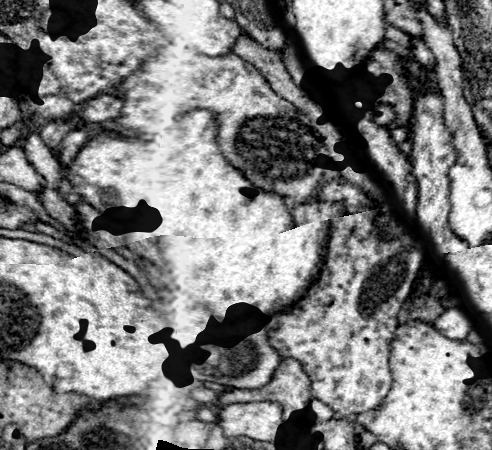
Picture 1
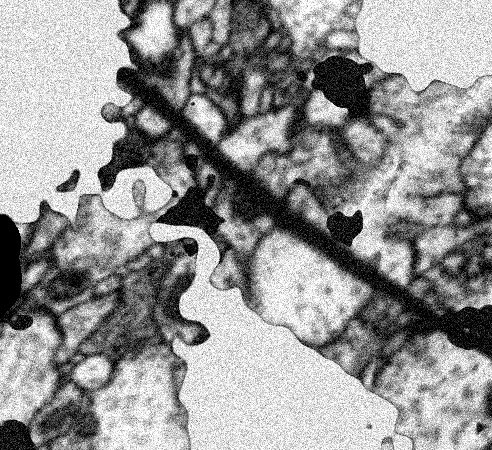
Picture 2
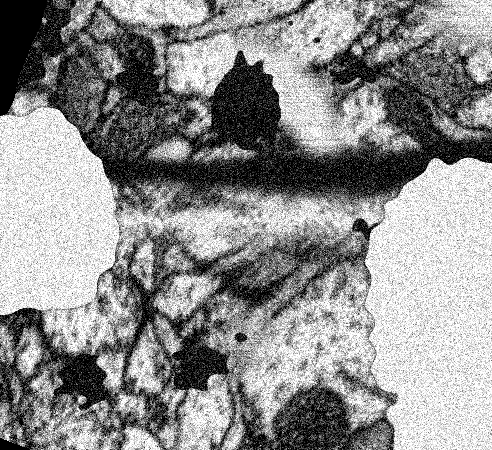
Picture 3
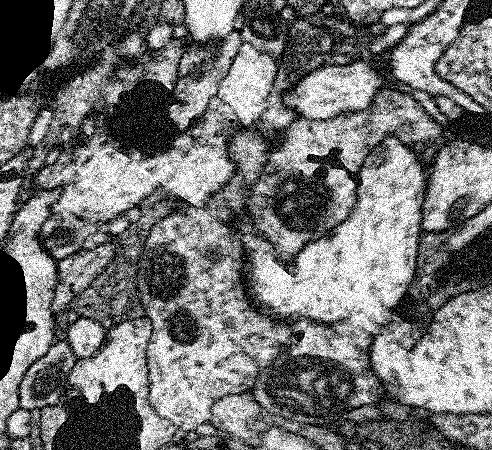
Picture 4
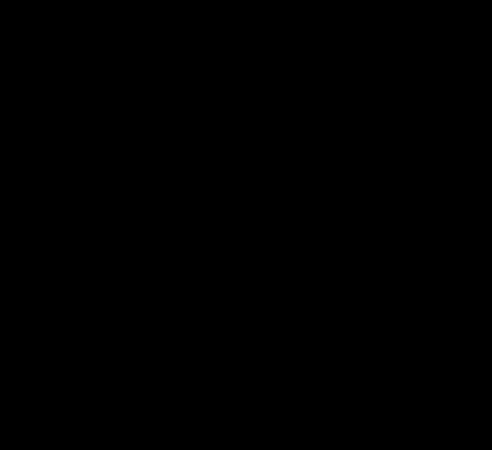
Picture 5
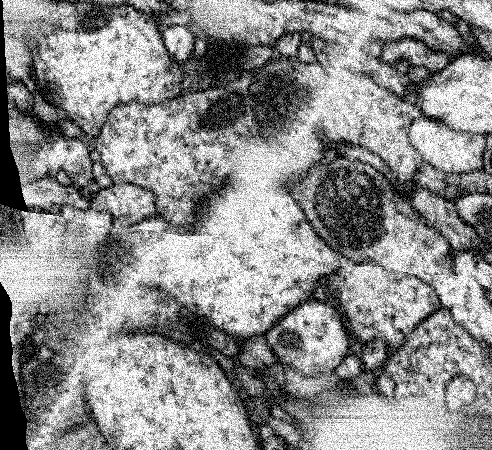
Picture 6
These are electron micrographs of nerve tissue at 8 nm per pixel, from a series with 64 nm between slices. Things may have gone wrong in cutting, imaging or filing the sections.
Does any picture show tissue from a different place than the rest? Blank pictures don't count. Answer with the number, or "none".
none

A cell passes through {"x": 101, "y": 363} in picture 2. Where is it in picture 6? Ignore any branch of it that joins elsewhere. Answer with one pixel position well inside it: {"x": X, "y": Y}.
{"x": 179, "y": 42}

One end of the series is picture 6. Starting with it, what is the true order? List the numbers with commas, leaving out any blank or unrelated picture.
6, 1, 3, 4, 2

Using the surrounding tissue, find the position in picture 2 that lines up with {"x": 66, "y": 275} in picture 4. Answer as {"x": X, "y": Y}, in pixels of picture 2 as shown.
{"x": 73, "y": 321}

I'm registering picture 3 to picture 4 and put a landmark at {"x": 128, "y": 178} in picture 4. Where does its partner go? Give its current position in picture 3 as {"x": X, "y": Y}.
{"x": 330, "y": 26}

